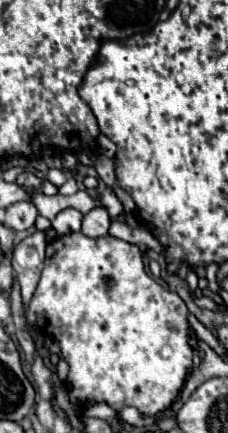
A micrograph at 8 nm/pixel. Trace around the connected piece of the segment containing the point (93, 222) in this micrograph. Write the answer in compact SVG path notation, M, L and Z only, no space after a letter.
M93 207L87 215L83 215L83 225L81 225L81 233L87 237L103 237L107 235L111 225L109 213L103 207Z

